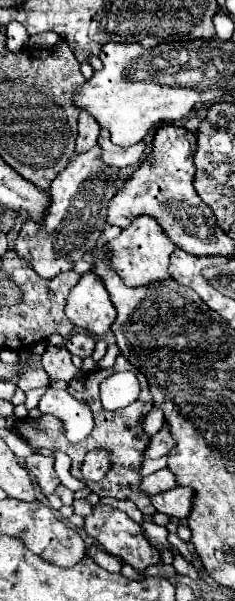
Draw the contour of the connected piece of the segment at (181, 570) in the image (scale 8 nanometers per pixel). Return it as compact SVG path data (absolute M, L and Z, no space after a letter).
M172 548L174 550L174 568L176 568L176 572L178 574L182 574L182 576L190 576L190 580L200 580L200 576L198 576L198 570L190 564L190 562L186 562L178 552L176 552L176 548Z

